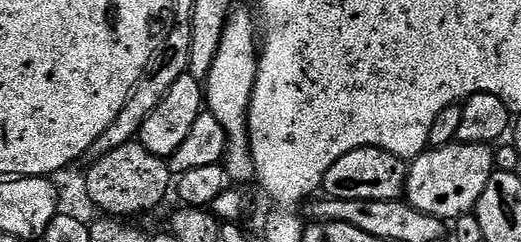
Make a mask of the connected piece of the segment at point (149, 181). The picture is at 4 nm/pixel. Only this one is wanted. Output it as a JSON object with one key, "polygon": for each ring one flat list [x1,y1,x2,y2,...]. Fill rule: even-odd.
{"polygon":[[135,140,108,152,108,156,89,163,90,171,86,174,86,194,103,210,106,216,118,220,134,220,137,214,146,214,154,210,172,190,172,175,167,159,148,152,142,143]]}

